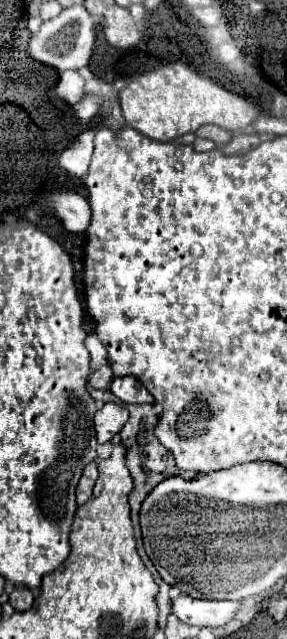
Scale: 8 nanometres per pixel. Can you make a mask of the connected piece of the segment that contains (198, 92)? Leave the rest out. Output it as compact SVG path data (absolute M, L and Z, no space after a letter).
M170 62L136 76L120 90L120 106L130 128L158 142L172 142L182 134L196 132L204 124L216 124L230 132L244 130L260 116L260 108L254 102L218 86L184 62Z

